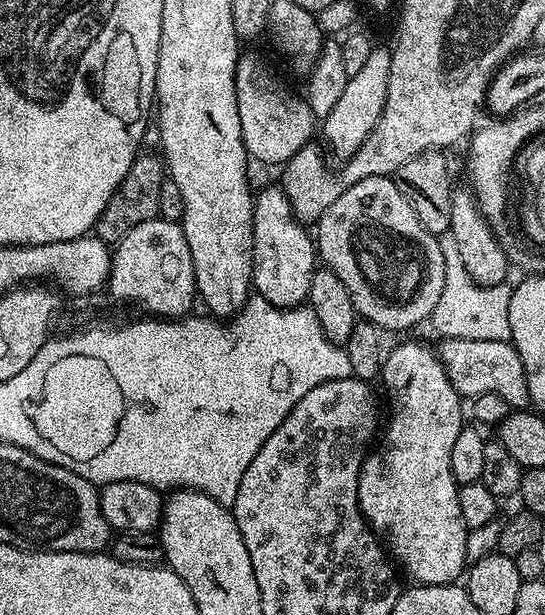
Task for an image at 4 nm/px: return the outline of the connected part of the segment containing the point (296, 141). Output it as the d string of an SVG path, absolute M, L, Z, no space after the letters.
M245 53L238 57L235 96L243 144L250 159L284 164L295 152L310 145L315 119L309 103L300 93L292 94L263 59Z

